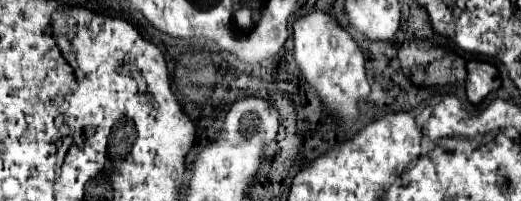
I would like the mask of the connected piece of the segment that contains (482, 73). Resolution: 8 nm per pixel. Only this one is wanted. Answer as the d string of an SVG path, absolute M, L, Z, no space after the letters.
M469 61L467 63L467 97L473 105L479 105L495 87L499 71L489 61Z

